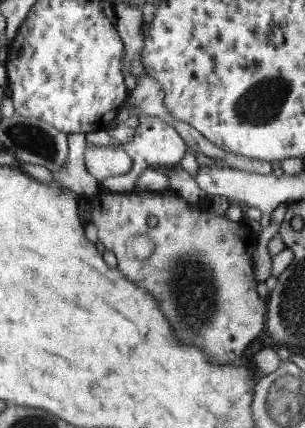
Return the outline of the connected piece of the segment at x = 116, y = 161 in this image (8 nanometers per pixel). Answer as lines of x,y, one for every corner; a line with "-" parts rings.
93,147
83,153
83,165
91,177
101,183
107,177
125,175
131,169
131,159
123,153
121,147

